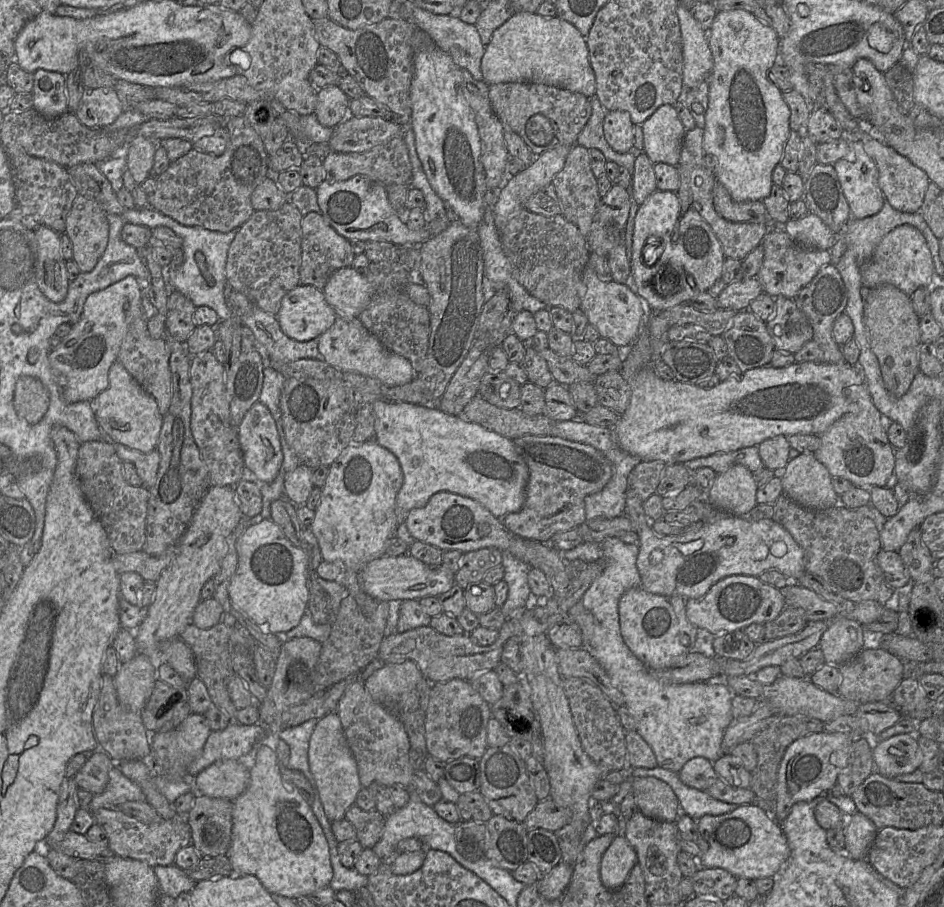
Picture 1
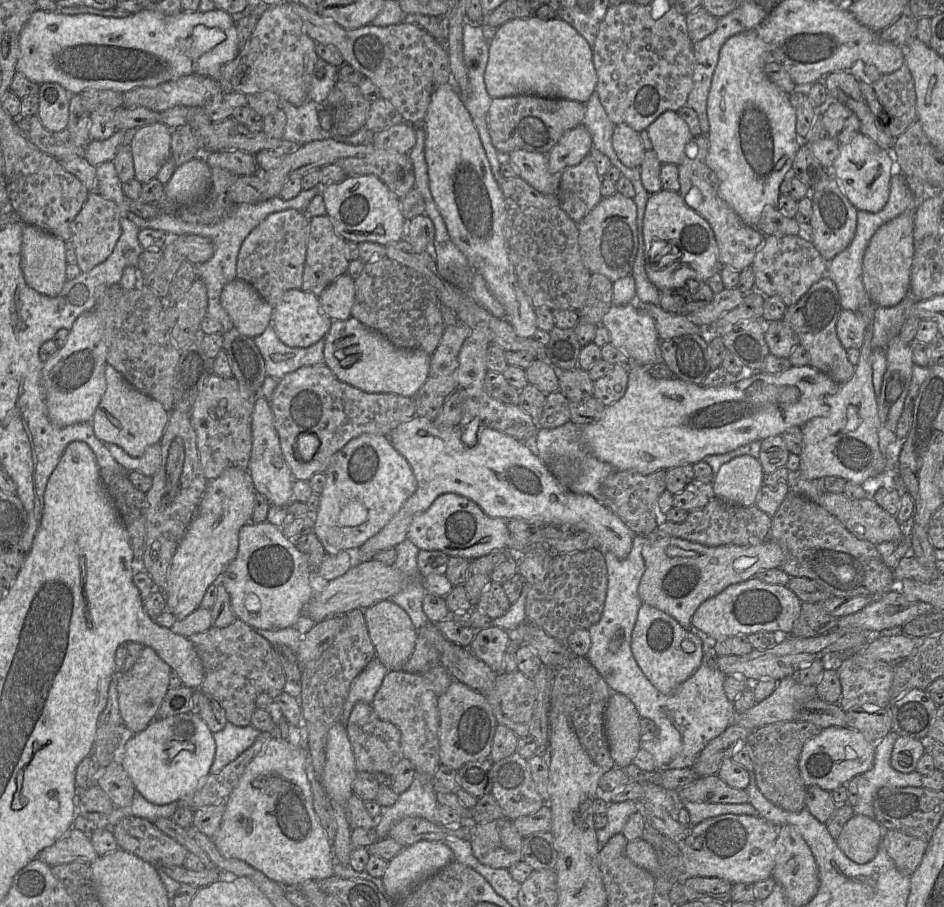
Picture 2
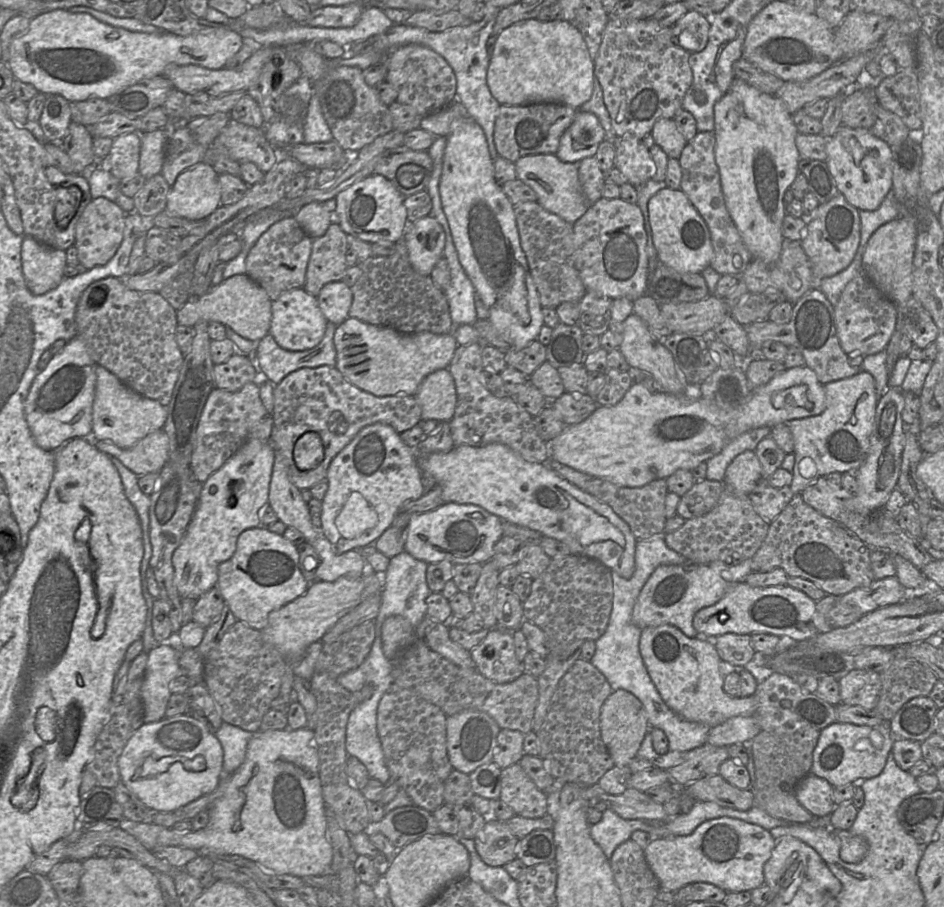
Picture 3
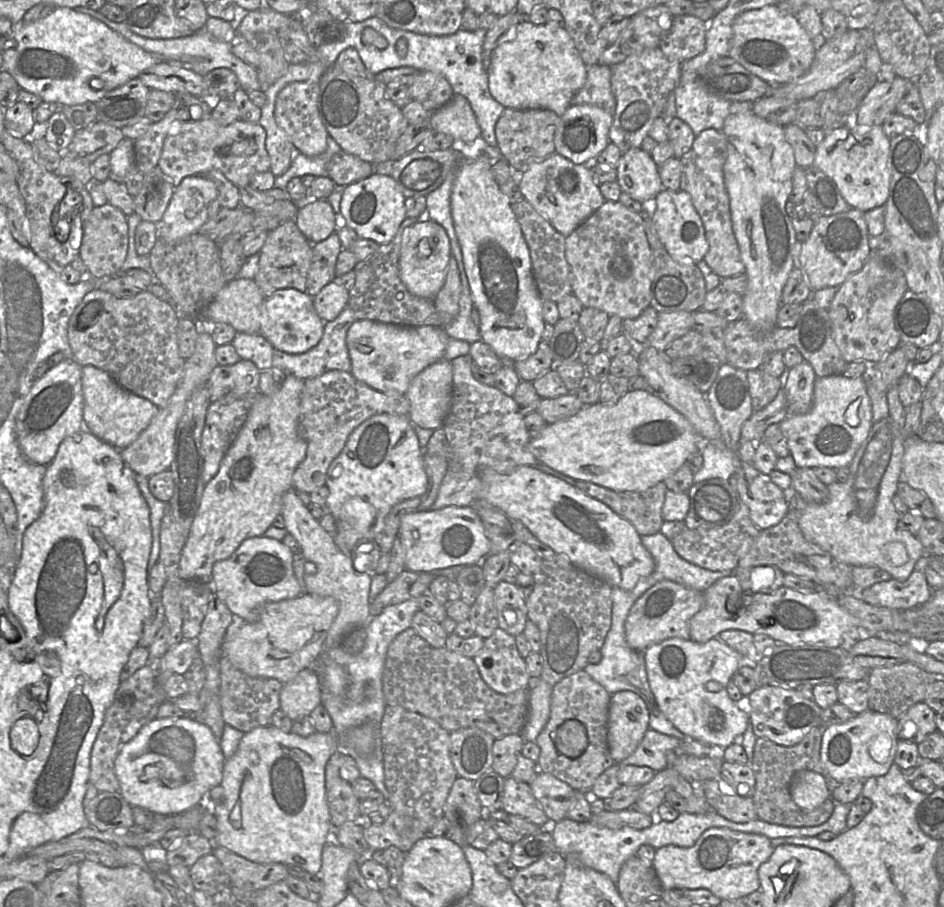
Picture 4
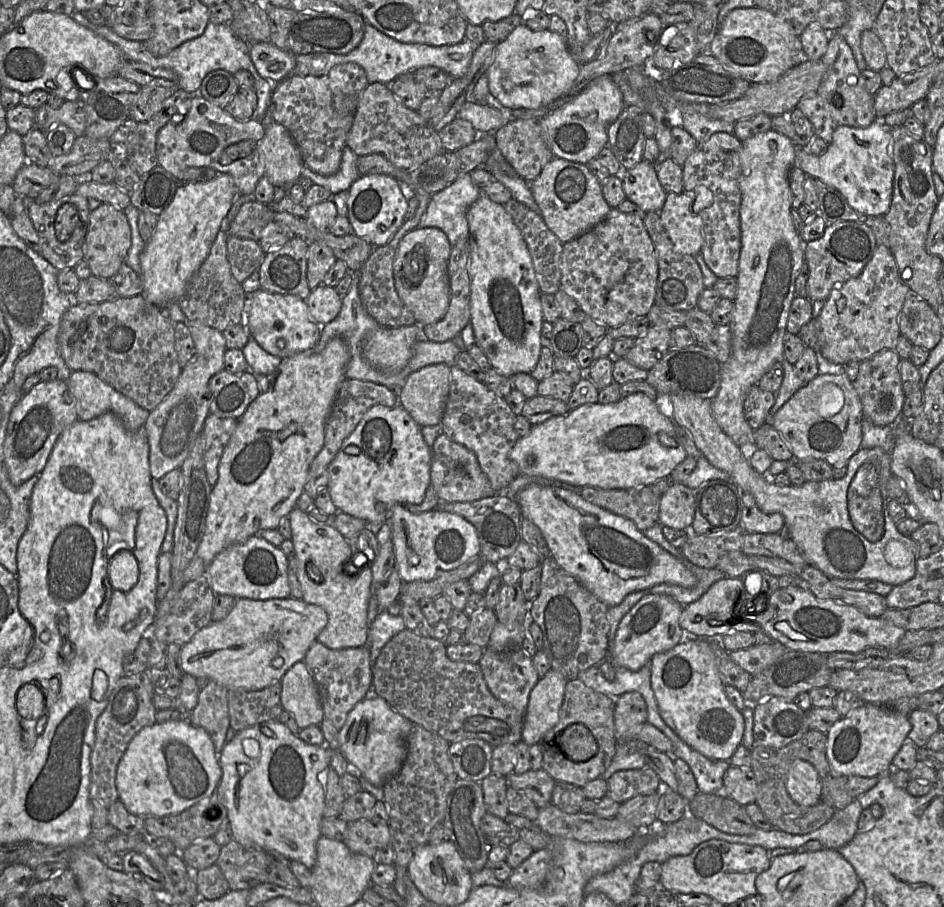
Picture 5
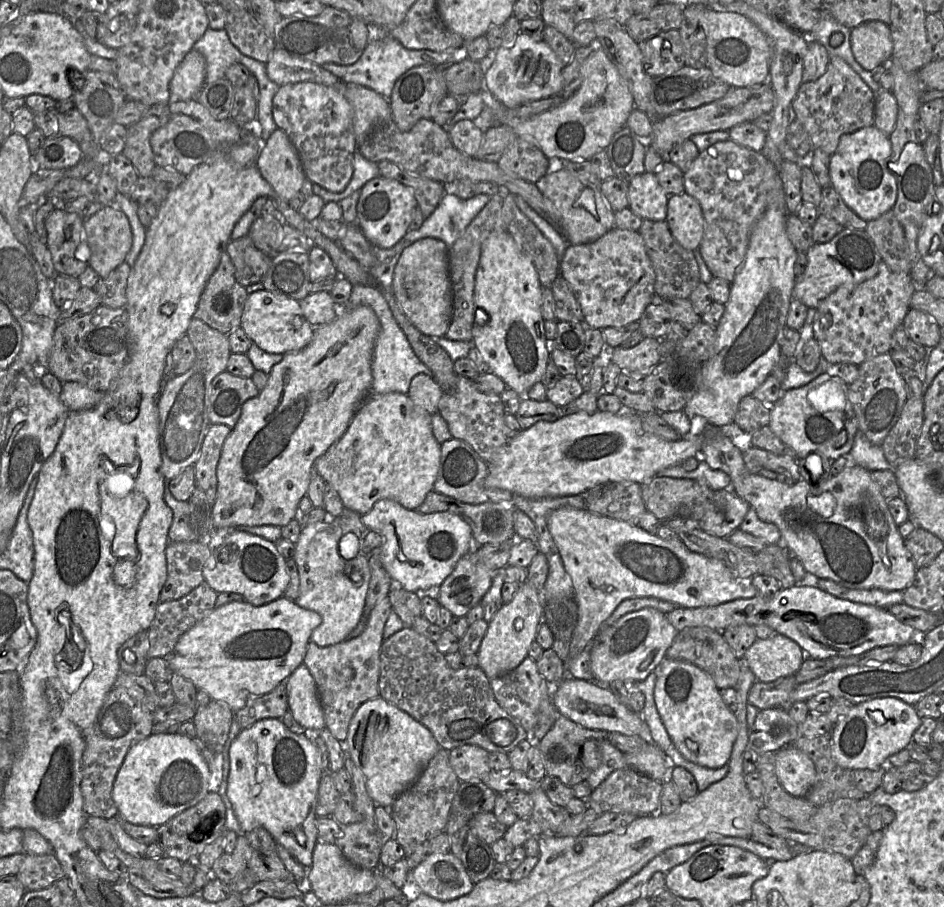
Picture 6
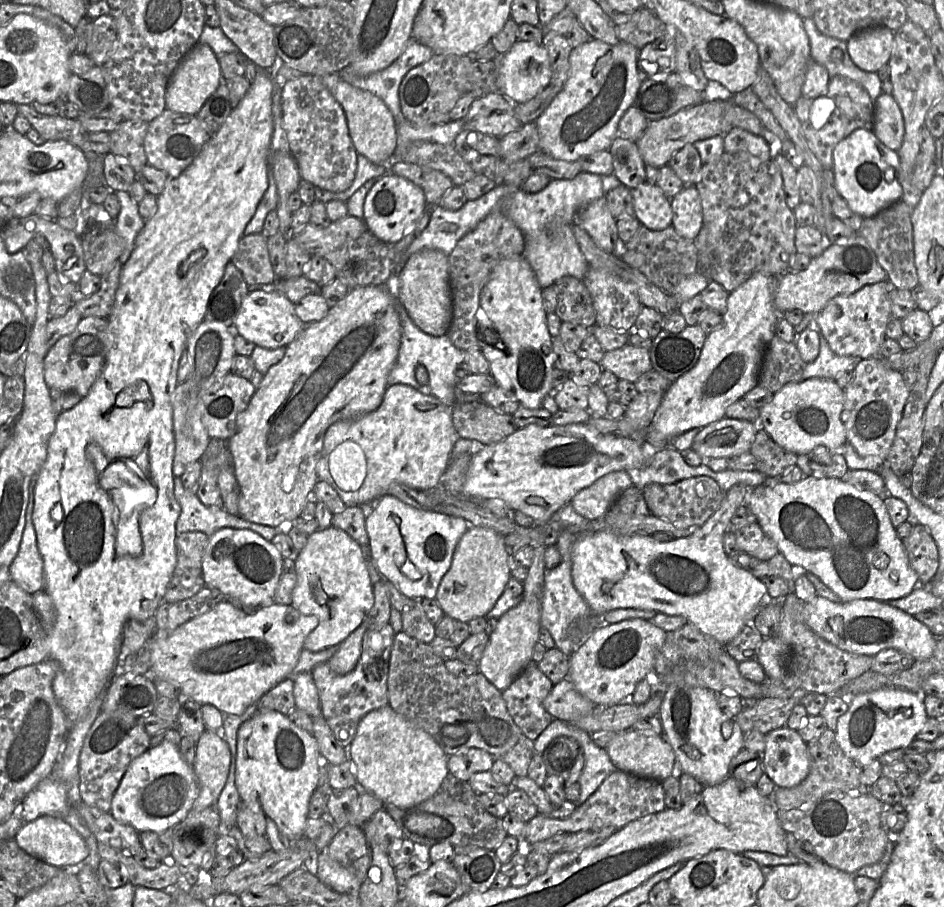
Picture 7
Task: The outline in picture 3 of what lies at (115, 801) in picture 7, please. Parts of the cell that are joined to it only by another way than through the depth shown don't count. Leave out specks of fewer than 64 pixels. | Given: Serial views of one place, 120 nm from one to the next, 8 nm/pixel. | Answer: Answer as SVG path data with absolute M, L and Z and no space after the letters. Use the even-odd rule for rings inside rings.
M187 715L143 724L128 740L118 759L121 782L148 808L160 813L174 811L213 792L225 775L222 766L223 749L215 733L209 732L198 719Z

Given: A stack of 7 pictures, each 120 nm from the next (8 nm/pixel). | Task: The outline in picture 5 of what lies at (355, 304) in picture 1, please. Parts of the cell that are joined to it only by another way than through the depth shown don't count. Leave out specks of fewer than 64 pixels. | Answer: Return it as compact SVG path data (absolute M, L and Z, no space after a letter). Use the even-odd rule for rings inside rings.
M320 285L306 299L311 318L320 326L333 321L341 311L343 297L334 287Z

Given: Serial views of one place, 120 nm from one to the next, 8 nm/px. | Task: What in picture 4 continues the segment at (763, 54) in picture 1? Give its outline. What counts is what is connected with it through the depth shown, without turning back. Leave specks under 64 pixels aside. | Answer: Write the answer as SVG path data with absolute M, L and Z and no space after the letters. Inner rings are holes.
M731 102L730 114L726 117L722 132L727 139L727 158L724 163L724 180L730 200L730 213L733 226L733 232L736 237L740 256L745 266L745 273L748 278L748 285L743 298L743 317L748 320L759 331L767 332L777 326L777 315L782 305L782 291L787 282L790 273L798 266L798 255L800 252L800 244L796 238L795 230L792 226L791 218L786 212L786 203L792 191L792 177L794 169L796 168L794 150L792 146L786 141L784 135L784 128L778 124L769 122L757 116L752 110L753 102Z

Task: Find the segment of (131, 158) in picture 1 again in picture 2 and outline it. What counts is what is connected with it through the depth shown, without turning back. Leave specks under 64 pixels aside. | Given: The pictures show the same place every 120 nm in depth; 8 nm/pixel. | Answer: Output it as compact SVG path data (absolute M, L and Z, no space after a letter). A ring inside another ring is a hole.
M161 122L137 129L130 147L133 155L135 178L139 182L145 184L155 178L165 161L171 157L171 139L172 129Z

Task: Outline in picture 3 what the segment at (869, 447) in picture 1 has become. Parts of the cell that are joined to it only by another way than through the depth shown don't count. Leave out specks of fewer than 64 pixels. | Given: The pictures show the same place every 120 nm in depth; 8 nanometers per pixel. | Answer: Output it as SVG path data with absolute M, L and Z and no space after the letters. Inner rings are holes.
M861 369L854 376L824 384L824 389L826 408L821 414L788 422L794 440L795 465L790 485L794 495L832 472L857 471L868 455L879 401L874 377Z

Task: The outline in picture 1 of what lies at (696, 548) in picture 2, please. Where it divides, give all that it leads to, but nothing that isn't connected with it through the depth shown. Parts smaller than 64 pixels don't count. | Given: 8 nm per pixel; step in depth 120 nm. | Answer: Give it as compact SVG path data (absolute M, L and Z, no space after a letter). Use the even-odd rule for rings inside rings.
M627 488L624 515L634 524L638 534L639 554L637 568L641 587L645 591L662 596L681 596L685 599L702 598L718 581L728 576L746 575L758 577L767 570L777 570L791 581L797 581L806 573L803 549L791 534L773 519L748 521L740 516L726 517L699 529L688 529L677 535L661 535L652 529L652 518L643 509L637 493ZM703 539L701 549L683 555L679 546Z

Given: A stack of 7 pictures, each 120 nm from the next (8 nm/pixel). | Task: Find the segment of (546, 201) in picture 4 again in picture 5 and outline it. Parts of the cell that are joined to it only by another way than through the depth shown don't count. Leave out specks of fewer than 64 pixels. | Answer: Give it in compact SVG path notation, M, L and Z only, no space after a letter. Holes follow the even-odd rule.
M554 157L543 167L540 174L532 182L529 182L529 185L544 223L563 244L597 225L611 210L603 197L602 185L585 164Z

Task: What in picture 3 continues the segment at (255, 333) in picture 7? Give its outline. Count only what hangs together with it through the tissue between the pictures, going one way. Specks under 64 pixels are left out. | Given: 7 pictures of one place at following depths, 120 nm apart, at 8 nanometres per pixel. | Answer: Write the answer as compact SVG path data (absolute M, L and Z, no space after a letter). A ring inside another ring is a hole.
M304 288L286 290L275 301L272 301L272 320L269 333L286 350L303 351L315 347L322 340L327 324L328 320L321 312L317 298Z

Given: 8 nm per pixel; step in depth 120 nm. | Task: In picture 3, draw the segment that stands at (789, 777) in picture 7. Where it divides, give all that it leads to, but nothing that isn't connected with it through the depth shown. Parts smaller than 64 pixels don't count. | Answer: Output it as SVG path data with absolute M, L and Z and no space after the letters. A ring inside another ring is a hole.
M809 773L798 782L796 786L796 798L814 818L822 817L831 814L836 807L832 798L833 788L834 787L827 780Z

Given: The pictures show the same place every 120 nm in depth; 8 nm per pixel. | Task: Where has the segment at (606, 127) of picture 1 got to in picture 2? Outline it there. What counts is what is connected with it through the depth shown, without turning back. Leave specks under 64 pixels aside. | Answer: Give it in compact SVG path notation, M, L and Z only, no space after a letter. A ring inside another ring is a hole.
M624 123L614 126L612 146L618 159L629 168L639 168L645 149L639 133Z

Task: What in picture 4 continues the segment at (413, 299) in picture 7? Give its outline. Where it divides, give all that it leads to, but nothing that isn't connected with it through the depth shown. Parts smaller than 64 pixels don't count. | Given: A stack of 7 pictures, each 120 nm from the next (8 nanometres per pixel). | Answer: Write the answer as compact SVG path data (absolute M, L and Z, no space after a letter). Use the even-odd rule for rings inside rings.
M430 219L419 221L403 232L399 258L401 281L411 294L433 301L445 283L451 256L450 239L445 228Z

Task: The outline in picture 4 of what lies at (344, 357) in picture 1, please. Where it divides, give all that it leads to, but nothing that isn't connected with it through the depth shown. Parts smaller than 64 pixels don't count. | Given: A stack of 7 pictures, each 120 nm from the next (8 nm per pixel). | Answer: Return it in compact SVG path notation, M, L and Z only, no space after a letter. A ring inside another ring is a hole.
M358 319L350 326L346 336L350 373L375 390L405 394L415 376L443 359L449 338L443 327L398 326Z

